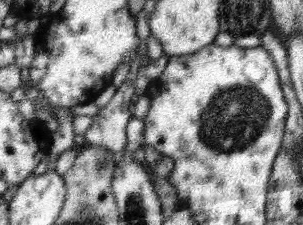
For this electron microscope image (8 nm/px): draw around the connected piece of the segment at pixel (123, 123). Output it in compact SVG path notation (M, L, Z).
M122 83L116 89L114 96L107 102L104 108L99 110L99 113L93 117L93 123L87 132L85 132L83 147L91 145L102 145L109 152L115 154L122 152L127 145L126 128L132 118L133 97L135 96L135 83Z

